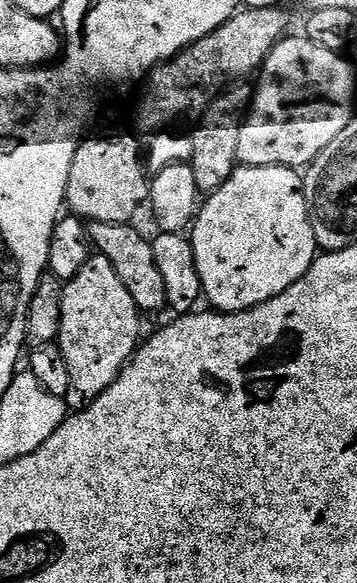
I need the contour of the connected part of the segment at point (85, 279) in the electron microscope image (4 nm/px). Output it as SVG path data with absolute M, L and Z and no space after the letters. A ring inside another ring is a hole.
M92 254L91 259L81 265L81 273L63 284L61 329L57 342L61 353L65 353L66 363L69 364L71 384L65 402L72 412L84 411L89 404L97 401L97 397L101 397L101 393L109 389L123 366L131 362L131 356L141 342L139 318L139 306L133 301L133 297L129 297L129 289L125 289L121 277L117 277L117 269L113 269L113 265L109 265L107 258L101 254Z

